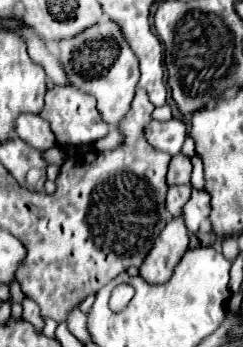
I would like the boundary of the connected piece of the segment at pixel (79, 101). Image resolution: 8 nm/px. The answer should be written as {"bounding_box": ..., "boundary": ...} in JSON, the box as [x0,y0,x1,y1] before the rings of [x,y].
{"bounding_box":[42,86,108,148],"boundary":[[[54,86],[46,92],[46,106],[42,110],[42,118],[46,118],[56,134],[56,140],[62,148],[70,146],[88,146],[108,134],[106,122],[96,110],[96,98],[74,88],[74,86]]]}

